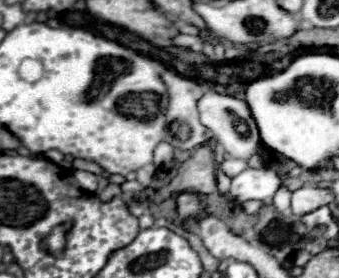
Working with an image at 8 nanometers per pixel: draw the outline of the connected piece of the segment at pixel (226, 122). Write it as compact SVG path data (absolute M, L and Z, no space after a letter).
M205 91L203 97L197 101L199 107L199 119L201 123L211 129L215 141L235 159L249 159L253 153L261 149L259 141L259 131L255 125L255 119L249 111L249 105L237 97L229 95L219 95L217 91Z

